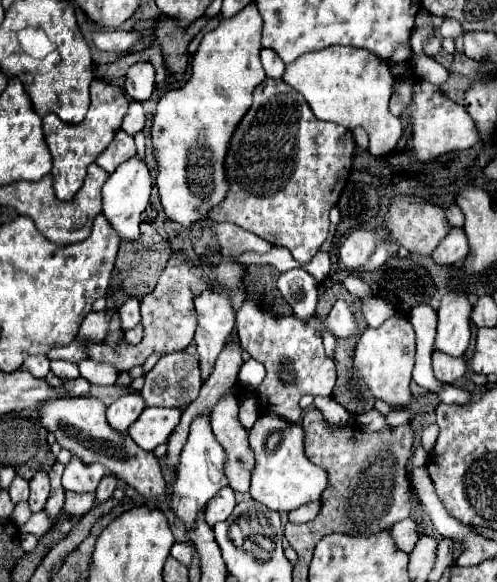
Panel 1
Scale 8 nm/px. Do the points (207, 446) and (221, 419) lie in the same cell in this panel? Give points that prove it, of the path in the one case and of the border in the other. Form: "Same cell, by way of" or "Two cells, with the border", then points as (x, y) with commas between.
Two cells, with the border (210, 416), (212, 432), (215, 434), (216, 440), (223, 446), (224, 452), (227, 454), (227, 461), (224, 462), (224, 470), (227, 474), (229, 485)

